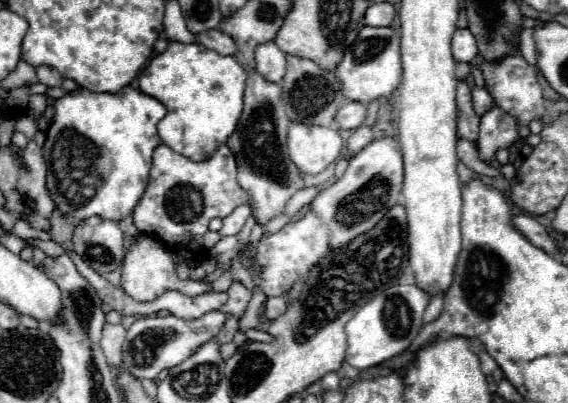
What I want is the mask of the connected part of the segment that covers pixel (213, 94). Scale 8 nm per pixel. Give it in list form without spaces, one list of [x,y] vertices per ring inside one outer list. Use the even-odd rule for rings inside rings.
[[[169,42],[167,50],[157,54],[149,66],[139,76],[139,88],[147,96],[159,100],[167,108],[167,116],[159,122],[159,138],[167,144],[173,152],[187,156],[189,160],[203,162],[213,156],[213,152],[227,142],[231,132],[235,130],[241,110],[243,110],[243,90],[245,90],[247,72],[243,66],[237,64],[233,56],[221,56],[213,50],[207,50],[203,44],[183,44],[183,42]]]

